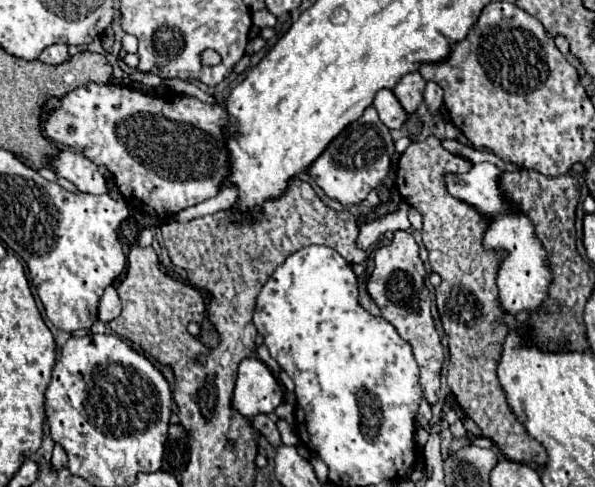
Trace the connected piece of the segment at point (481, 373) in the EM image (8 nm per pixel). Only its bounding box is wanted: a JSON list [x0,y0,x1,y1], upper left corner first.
[396,137,548,465]

